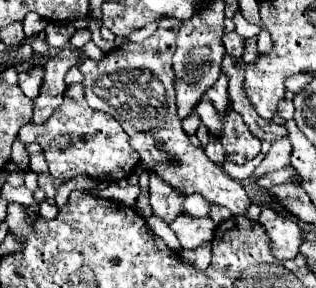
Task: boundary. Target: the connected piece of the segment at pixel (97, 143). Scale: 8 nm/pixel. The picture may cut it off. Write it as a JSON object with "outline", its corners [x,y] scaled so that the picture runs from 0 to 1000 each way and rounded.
{"outline":[[[231,292],[212,306],[199,361],[142,431],[73,438],[60,458],[60,486],[73,486],[79,500],[130,500],[155,569],[155,597],[168,611],[187,611],[212,590],[250,590],[307,625],[377,632],[389,618],[408,618],[434,583],[434,528],[421,528],[408,500],[408,472],[345,396],[307,389],[269,361],[256,292]]]}

